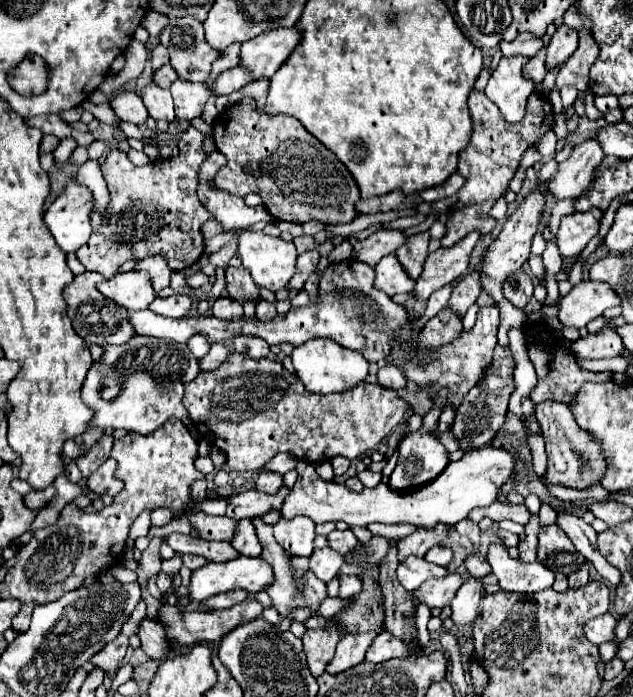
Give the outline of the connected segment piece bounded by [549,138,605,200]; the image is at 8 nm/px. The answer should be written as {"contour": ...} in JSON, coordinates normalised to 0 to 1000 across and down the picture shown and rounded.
{"contour":[[[937,198],[908,209],[899,227],[883,235],[880,250],[867,258],[870,281],[877,281],[880,287],[918,281],[930,270],[930,261],[937,258],[937,247],[949,235],[953,224],[956,221],[946,204]]]}

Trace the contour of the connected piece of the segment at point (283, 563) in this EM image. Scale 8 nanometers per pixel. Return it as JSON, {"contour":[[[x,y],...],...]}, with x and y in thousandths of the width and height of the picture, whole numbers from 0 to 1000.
{"contour":[[[409,740],[397,743],[397,749],[400,749],[400,755],[403,755],[403,760],[406,760],[406,769],[409,769],[409,778],[412,778],[412,783],[415,783],[412,801],[422,803],[422,809],[431,815],[434,832],[431,832],[428,844],[419,844],[419,849],[422,849],[422,852],[428,855],[428,861],[431,861],[431,872],[434,872],[447,887],[453,887],[453,884],[457,884],[463,875],[469,875],[469,872],[488,872],[491,881],[498,881],[498,878],[504,875],[507,864],[517,858],[517,838],[507,835],[491,818],[485,818],[479,826],[466,826],[466,824],[463,824],[463,812],[460,812],[463,798],[460,798],[460,792],[453,792],[450,786],[444,786],[444,783],[434,778],[434,772],[431,772],[431,755],[428,755],[428,752],[419,752]]]}

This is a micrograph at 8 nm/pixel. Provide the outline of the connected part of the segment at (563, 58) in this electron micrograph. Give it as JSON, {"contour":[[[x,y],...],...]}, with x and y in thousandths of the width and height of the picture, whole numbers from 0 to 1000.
{"contour":[[[883,37],[877,52],[870,55],[870,63],[864,66],[864,103],[883,100],[912,72],[912,63],[915,63],[912,46],[896,37]]]}

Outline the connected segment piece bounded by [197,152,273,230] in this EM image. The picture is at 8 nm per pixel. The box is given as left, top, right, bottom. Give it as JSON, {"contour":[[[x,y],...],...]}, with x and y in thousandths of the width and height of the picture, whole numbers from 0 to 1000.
{"contour":[[[336,218],[324,227],[314,244],[314,270],[311,281],[318,293],[346,316],[355,330],[365,327],[393,327],[406,319],[425,319],[431,310],[419,301],[419,296],[390,296],[378,281],[352,275],[349,270],[336,267],[340,250],[359,235],[359,227],[349,218]]]}

